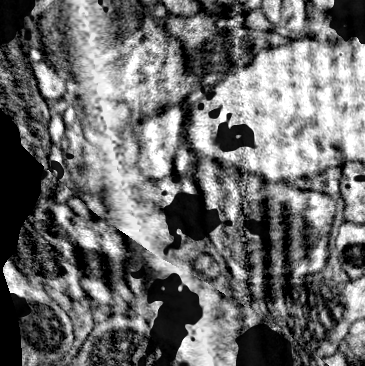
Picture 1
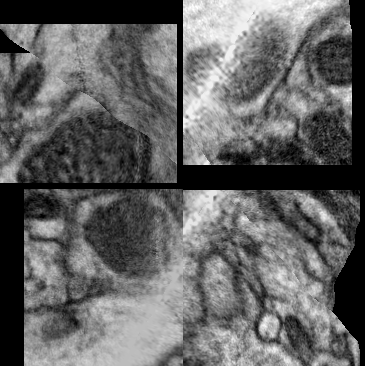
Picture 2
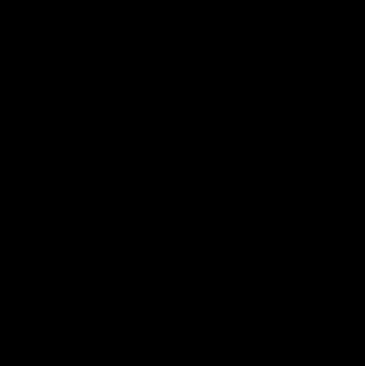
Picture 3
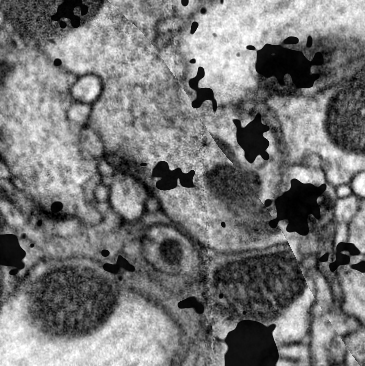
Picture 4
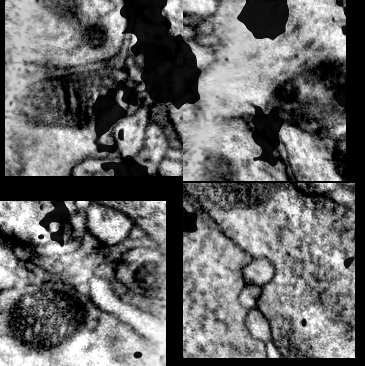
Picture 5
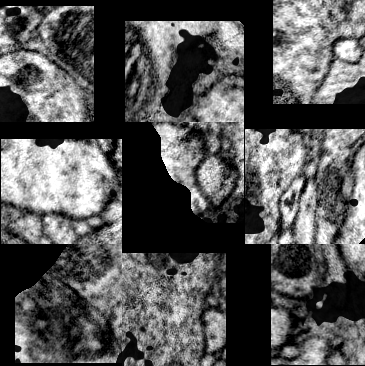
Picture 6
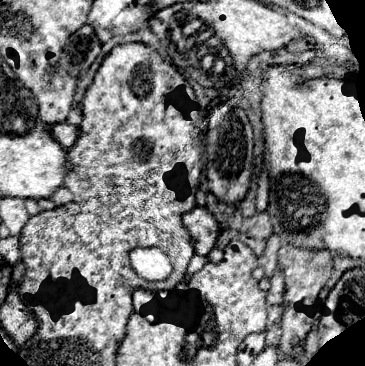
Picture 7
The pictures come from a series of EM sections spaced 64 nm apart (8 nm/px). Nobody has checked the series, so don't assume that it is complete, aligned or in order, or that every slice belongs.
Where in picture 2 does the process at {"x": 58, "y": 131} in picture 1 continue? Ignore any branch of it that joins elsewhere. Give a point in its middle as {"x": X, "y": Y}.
{"x": 315, "y": 289}

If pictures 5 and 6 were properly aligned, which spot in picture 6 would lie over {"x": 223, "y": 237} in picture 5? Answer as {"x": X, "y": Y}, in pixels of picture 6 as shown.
{"x": 331, "y": 86}

